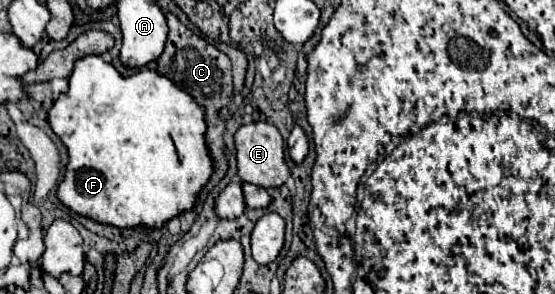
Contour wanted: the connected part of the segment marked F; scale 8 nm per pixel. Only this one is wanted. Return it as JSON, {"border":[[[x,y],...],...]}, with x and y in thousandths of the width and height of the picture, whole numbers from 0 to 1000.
{"border":[[[178,187],[150,194],[132,228],[124,303],[88,371],[85,412],[124,527],[103,677],[128,718],[189,765],[294,772],[305,745],[348,711],[355,656],[384,588],[377,507],[369,500],[369,378],[355,364],[355,344],[333,303],[272,235],[222,262]]]}

